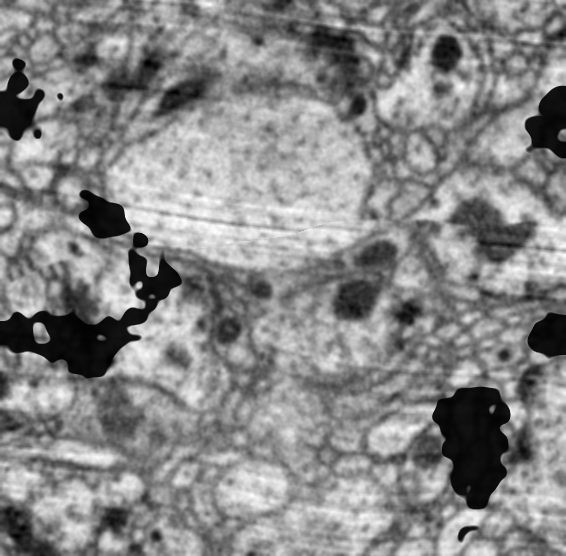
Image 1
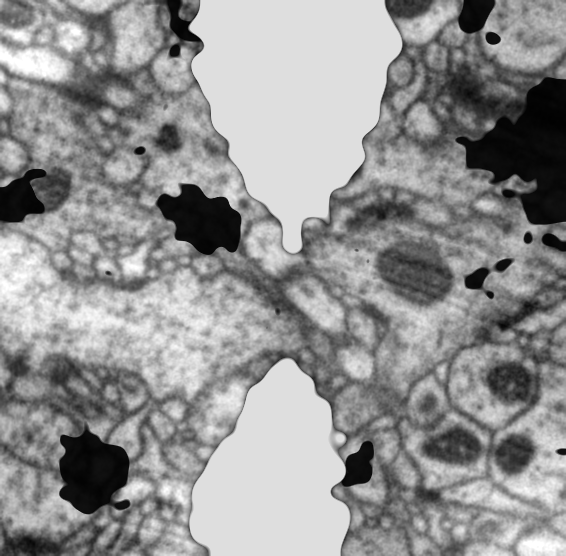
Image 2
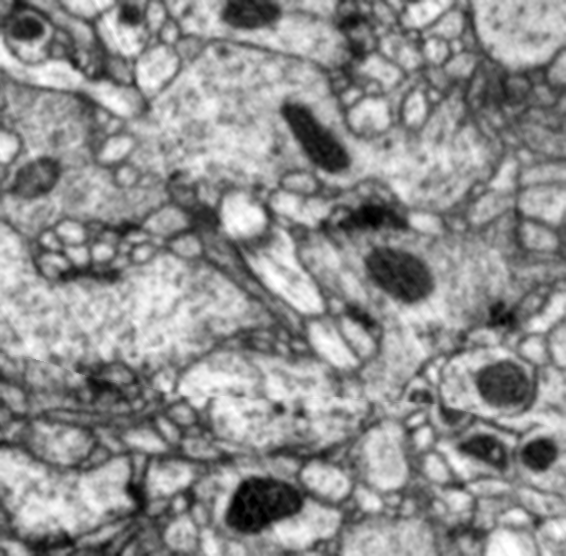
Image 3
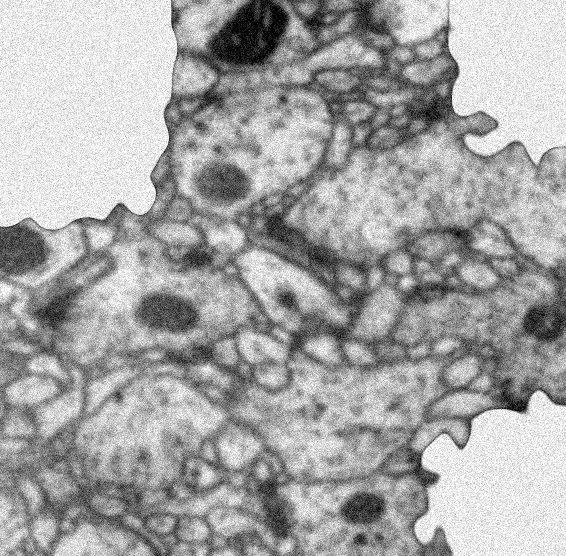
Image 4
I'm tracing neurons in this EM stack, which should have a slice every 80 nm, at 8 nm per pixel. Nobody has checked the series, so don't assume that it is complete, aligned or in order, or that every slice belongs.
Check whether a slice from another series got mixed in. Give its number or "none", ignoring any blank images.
1

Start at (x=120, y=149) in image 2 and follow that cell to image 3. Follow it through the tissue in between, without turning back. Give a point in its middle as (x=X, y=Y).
(x=115, y=149)

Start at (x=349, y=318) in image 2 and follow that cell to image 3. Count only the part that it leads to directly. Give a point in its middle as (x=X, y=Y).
(x=355, y=332)

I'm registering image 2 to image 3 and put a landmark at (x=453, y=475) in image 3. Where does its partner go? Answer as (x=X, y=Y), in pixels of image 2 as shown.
(x=433, y=484)

